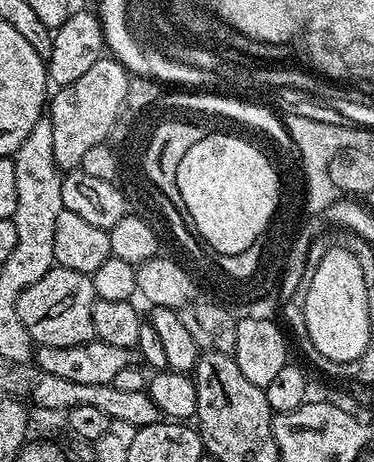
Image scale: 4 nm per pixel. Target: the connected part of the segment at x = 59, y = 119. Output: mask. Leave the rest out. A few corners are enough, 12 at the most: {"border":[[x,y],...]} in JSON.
{"border":[[94,62],[46,108],[54,162],[79,169],[109,139],[129,71]]}

